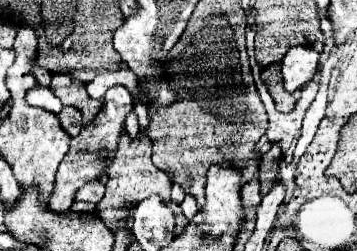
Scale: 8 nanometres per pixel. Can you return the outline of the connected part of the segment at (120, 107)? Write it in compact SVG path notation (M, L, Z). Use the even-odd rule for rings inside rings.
M113 86L107 90L105 98L103 98L103 108L97 114L97 118L85 126L75 138L71 138L71 148L65 154L59 170L57 170L57 178L55 178L55 190L53 196L49 200L49 210L63 214L70 211L75 198L75 192L89 180L97 180L103 172L105 172L105 162L109 158L109 150L113 150L119 142L119 134L123 130L123 120L129 114L133 106L133 98L129 94L129 90L125 86Z

